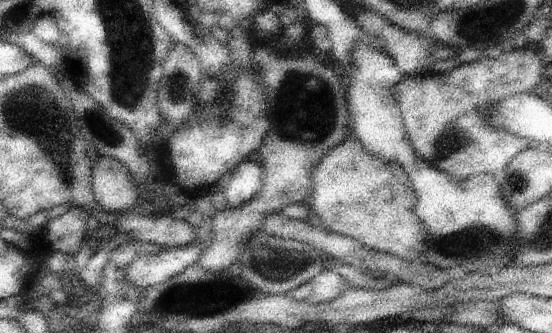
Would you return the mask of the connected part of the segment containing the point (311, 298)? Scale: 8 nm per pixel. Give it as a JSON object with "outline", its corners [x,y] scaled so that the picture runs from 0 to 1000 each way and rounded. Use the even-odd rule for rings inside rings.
{"outline":[[[587,808],[572,835],[531,871],[529,889],[536,901],[554,901],[569,913],[601,907],[607,895],[620,889],[630,862],[634,847],[623,829]]]}

